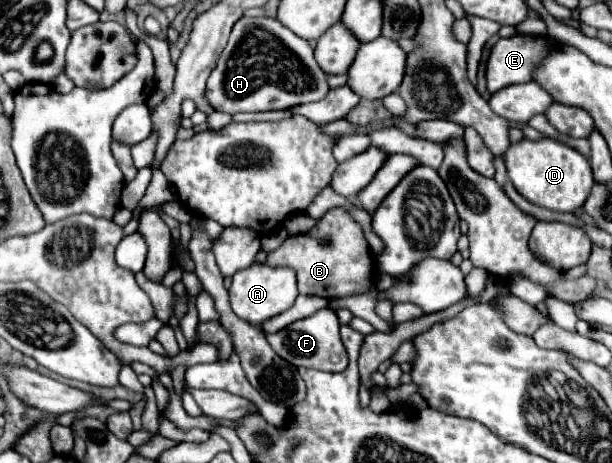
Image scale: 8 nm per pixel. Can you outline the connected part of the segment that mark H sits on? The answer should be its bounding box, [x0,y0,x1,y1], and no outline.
[207,16,329,112]

